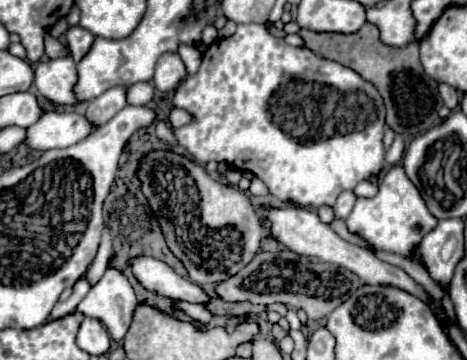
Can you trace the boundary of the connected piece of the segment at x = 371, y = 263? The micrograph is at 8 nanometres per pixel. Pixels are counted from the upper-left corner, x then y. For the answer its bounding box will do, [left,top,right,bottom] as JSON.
[260,207,448,329]

